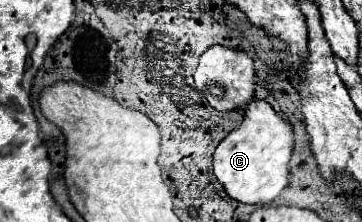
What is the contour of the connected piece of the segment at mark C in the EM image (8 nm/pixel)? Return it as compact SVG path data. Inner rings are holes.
M251 100L239 128L219 142L213 154L213 168L225 192L243 204L267 204L289 184L289 160L293 152L293 130L269 102Z

